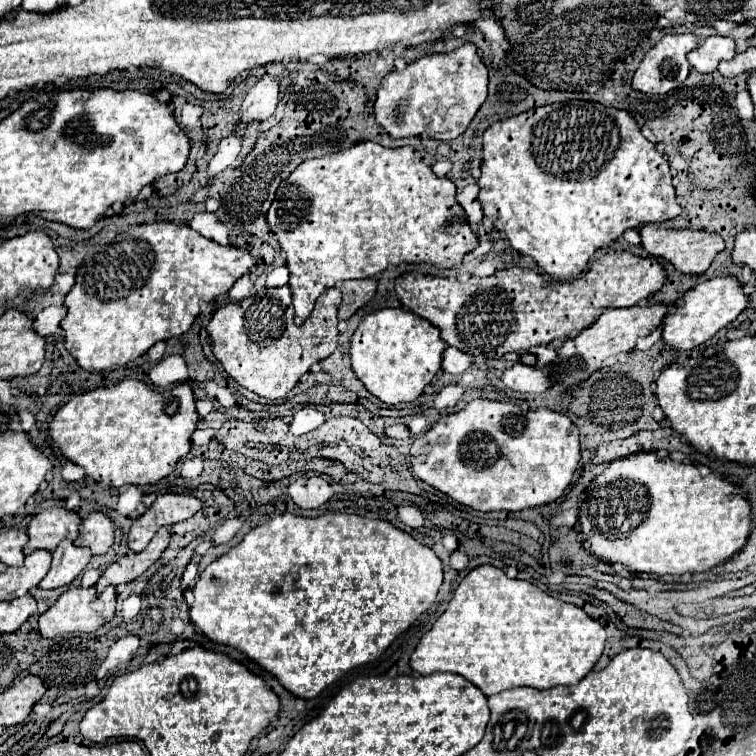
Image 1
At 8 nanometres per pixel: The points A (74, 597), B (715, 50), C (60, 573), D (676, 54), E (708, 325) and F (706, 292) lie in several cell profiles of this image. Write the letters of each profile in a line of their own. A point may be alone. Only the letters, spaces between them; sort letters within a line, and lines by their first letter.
A
B
C
D
E F

